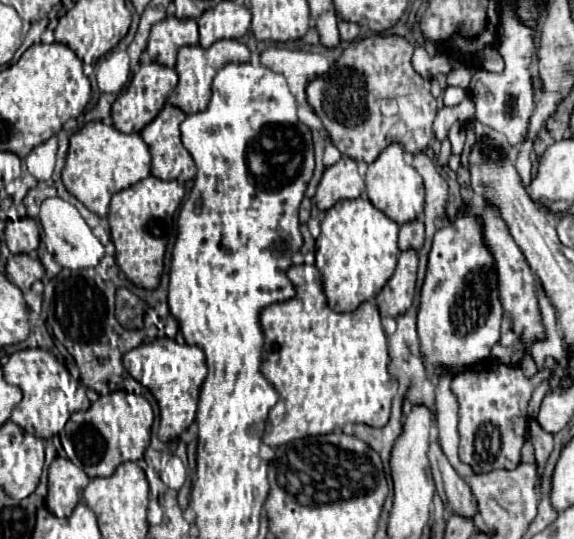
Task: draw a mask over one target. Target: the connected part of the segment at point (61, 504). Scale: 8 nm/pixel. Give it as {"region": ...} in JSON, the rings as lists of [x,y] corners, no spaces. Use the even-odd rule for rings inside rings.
{"region":[[[55,458],[48,467],[46,506],[59,518],[68,518],[83,496],[89,476],[67,458]]]}

